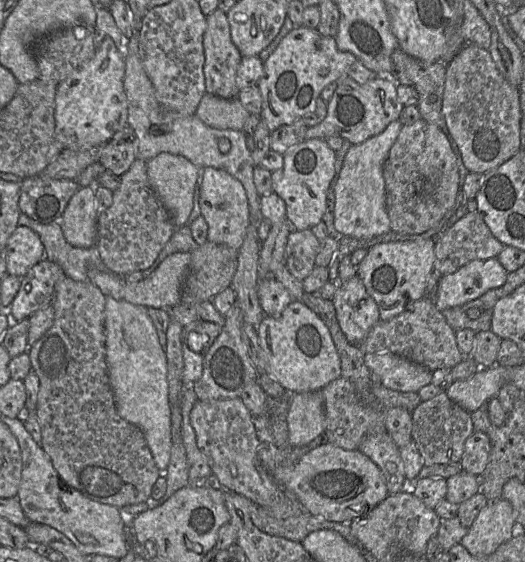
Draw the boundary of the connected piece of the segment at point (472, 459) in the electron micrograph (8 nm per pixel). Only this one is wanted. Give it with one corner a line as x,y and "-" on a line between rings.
474,431
464,444
464,453
460,460
462,471
480,478
487,466
490,451
489,437
483,432

